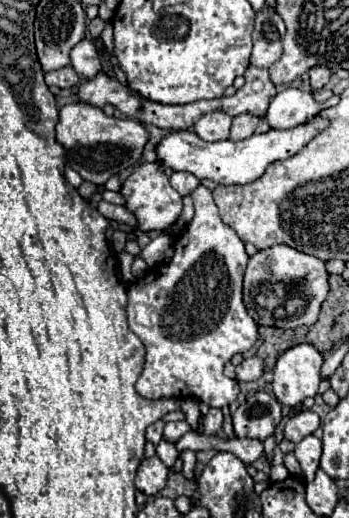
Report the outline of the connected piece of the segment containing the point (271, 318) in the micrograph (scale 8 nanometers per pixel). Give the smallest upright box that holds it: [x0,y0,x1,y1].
[242,244,330,330]

